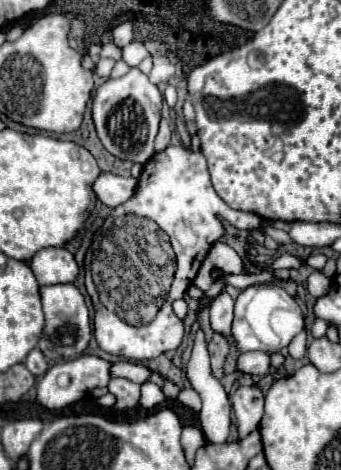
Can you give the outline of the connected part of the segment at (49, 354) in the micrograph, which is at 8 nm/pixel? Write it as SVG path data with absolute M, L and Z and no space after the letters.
M74 284L42 286L40 294L42 294L44 316L46 316L44 332L42 332L42 338L40 338L40 350L46 354L46 358L56 360L56 362L80 356L86 350L86 346L92 338L90 316L88 316L84 296L78 292L78 288Z

